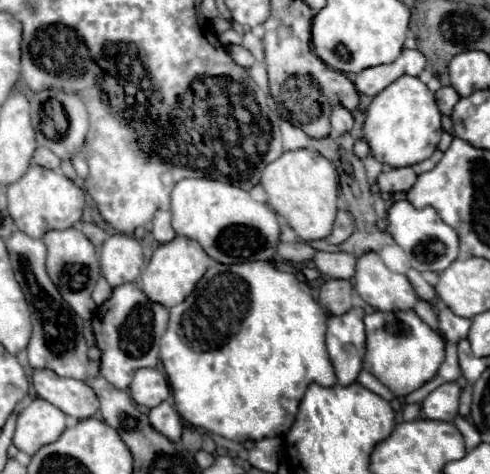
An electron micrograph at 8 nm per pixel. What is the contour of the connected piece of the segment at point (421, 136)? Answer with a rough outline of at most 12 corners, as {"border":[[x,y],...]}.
{"border":[[419,77],[367,107],[363,139],[379,163],[411,167],[437,149],[441,113]]}

